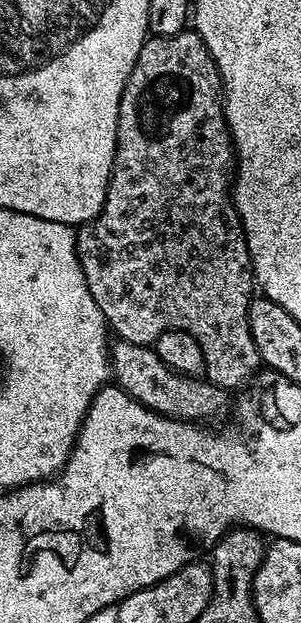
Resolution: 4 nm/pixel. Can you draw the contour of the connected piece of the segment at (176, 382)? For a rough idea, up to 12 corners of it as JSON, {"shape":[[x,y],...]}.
{"shape":[[115,341],[117,387],[163,416],[200,422],[229,393],[171,371],[149,345]]}

